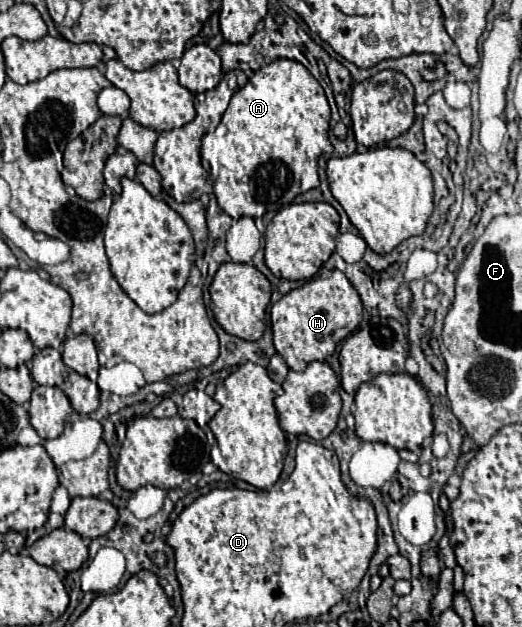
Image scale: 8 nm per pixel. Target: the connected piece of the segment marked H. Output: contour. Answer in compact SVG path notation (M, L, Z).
M340 270L312 278L282 296L270 310L276 352L286 360L290 370L302 372L312 360L324 362L334 352L336 344L358 328L362 316L364 308L360 296Z

